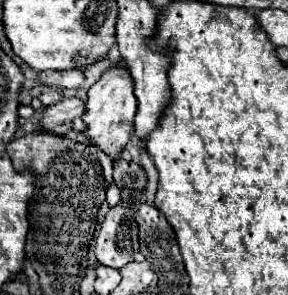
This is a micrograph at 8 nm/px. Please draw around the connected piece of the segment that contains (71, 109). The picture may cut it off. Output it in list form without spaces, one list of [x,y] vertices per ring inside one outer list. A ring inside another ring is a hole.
[[[65,98],[53,106],[47,106],[43,112],[41,126],[45,130],[51,130],[53,134],[67,134],[71,130],[71,124],[75,118],[81,118],[87,112],[87,106],[81,98]]]

